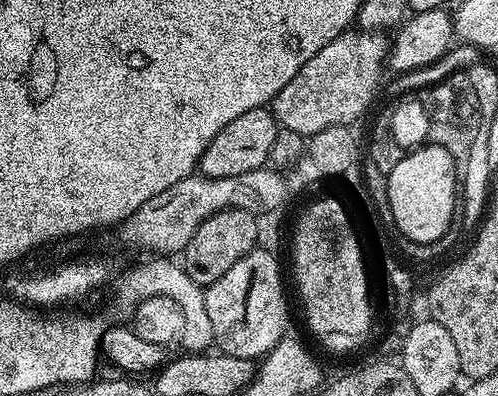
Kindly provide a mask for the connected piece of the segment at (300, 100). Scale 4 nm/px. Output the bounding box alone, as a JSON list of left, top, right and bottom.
[270,30,389,138]

